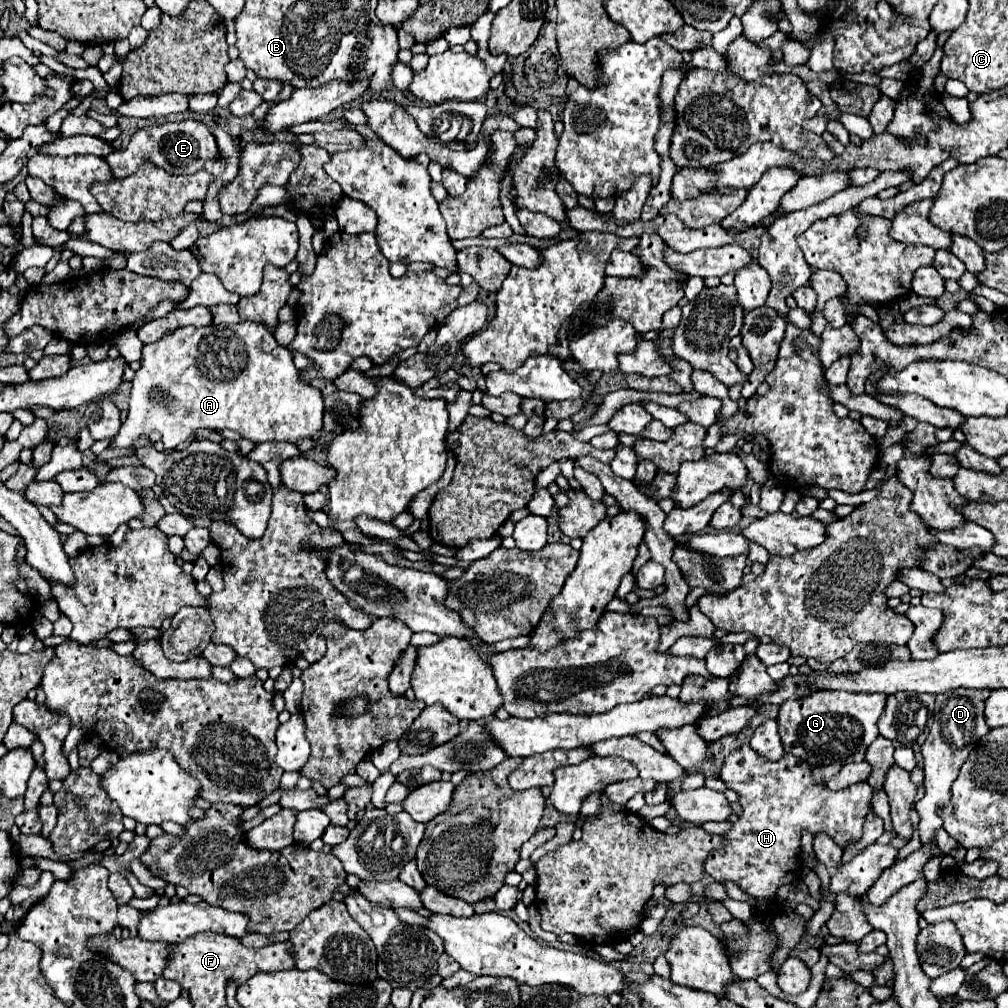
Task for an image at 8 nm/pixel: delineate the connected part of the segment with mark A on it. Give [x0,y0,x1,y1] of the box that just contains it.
[110,321,322,449]

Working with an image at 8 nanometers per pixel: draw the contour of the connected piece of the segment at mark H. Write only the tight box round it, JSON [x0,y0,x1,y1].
[704,743,872,979]

